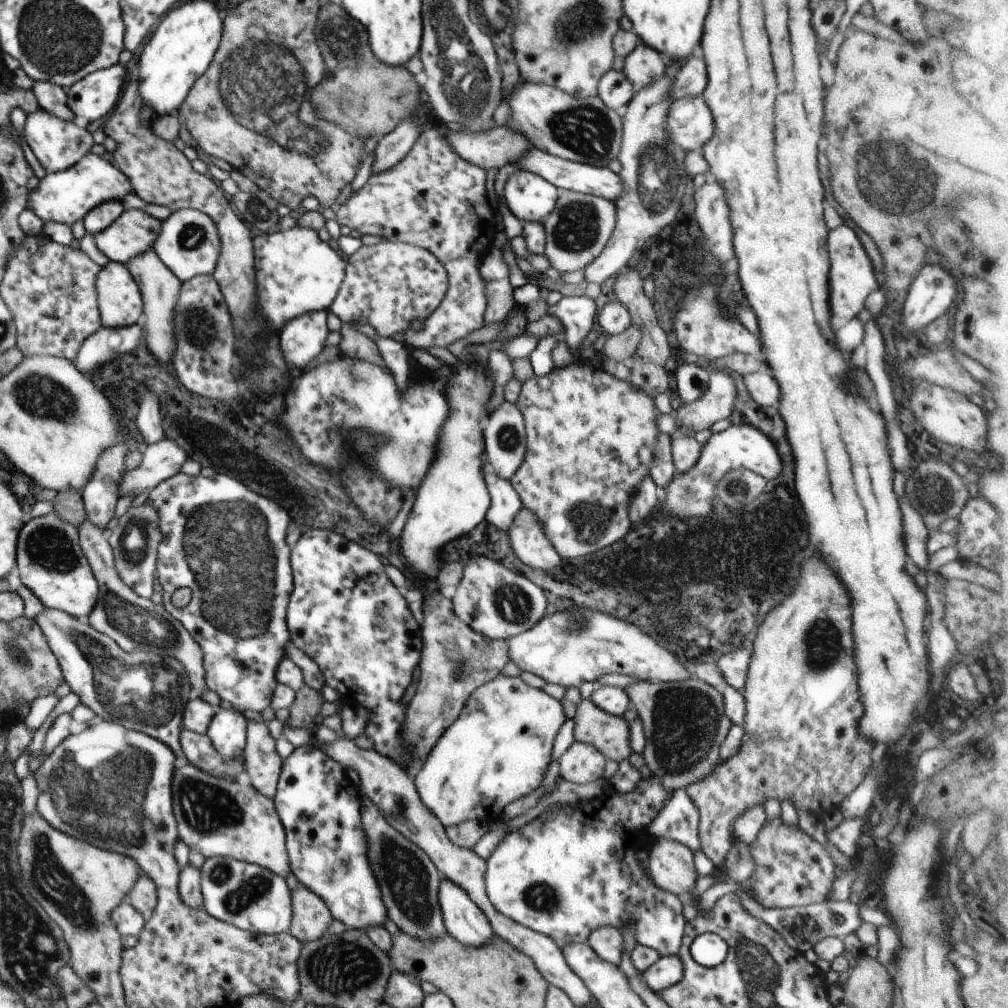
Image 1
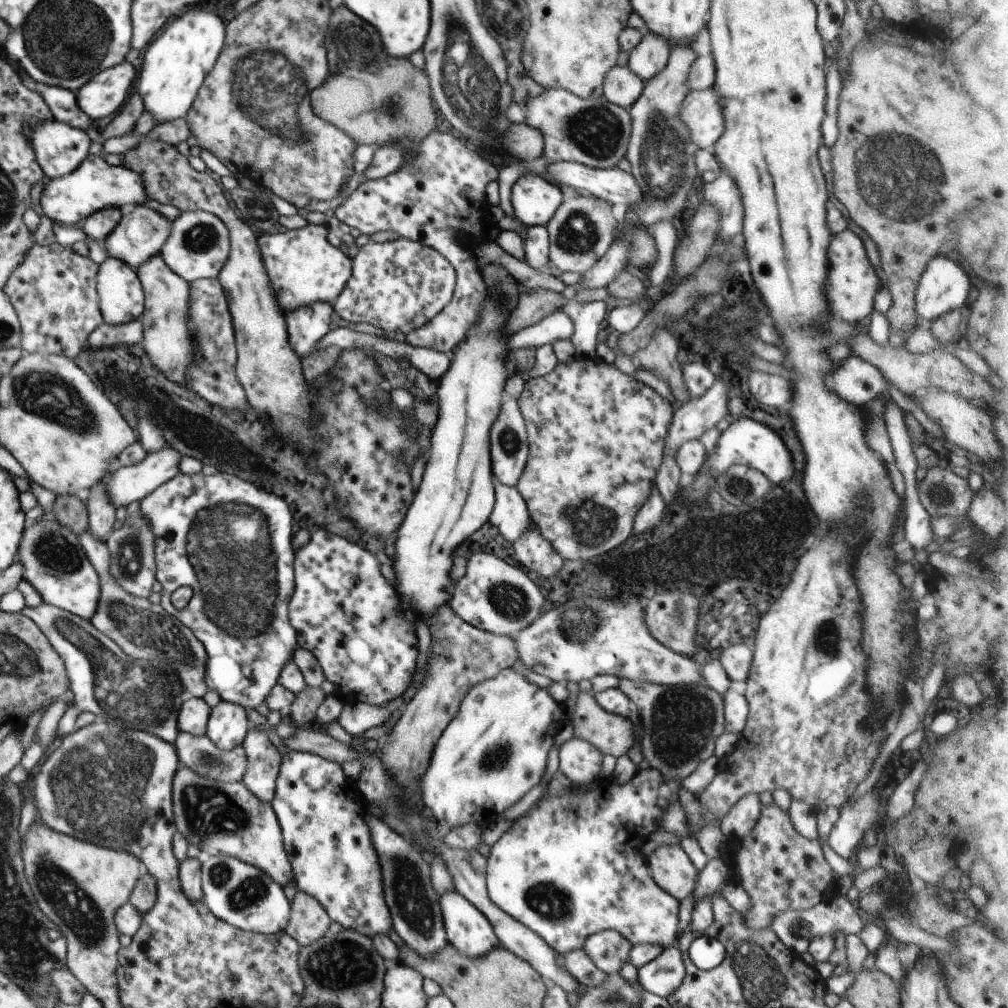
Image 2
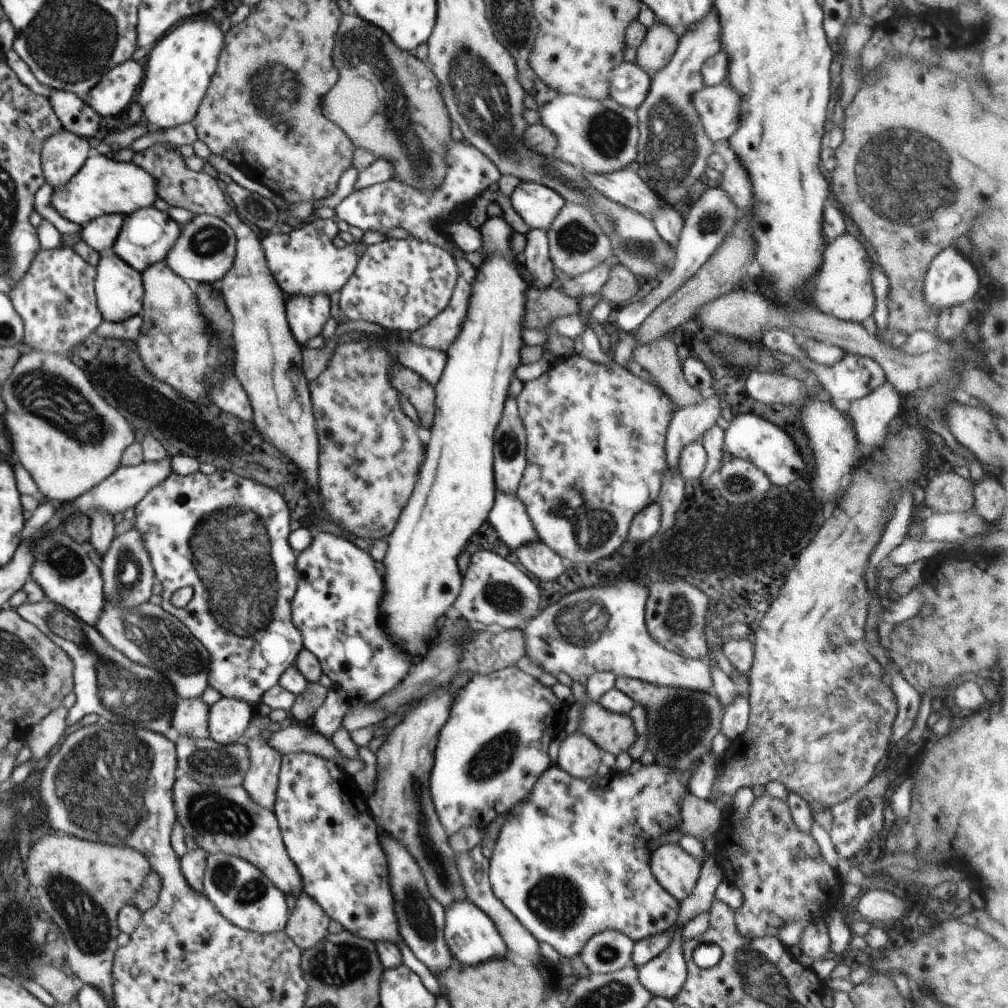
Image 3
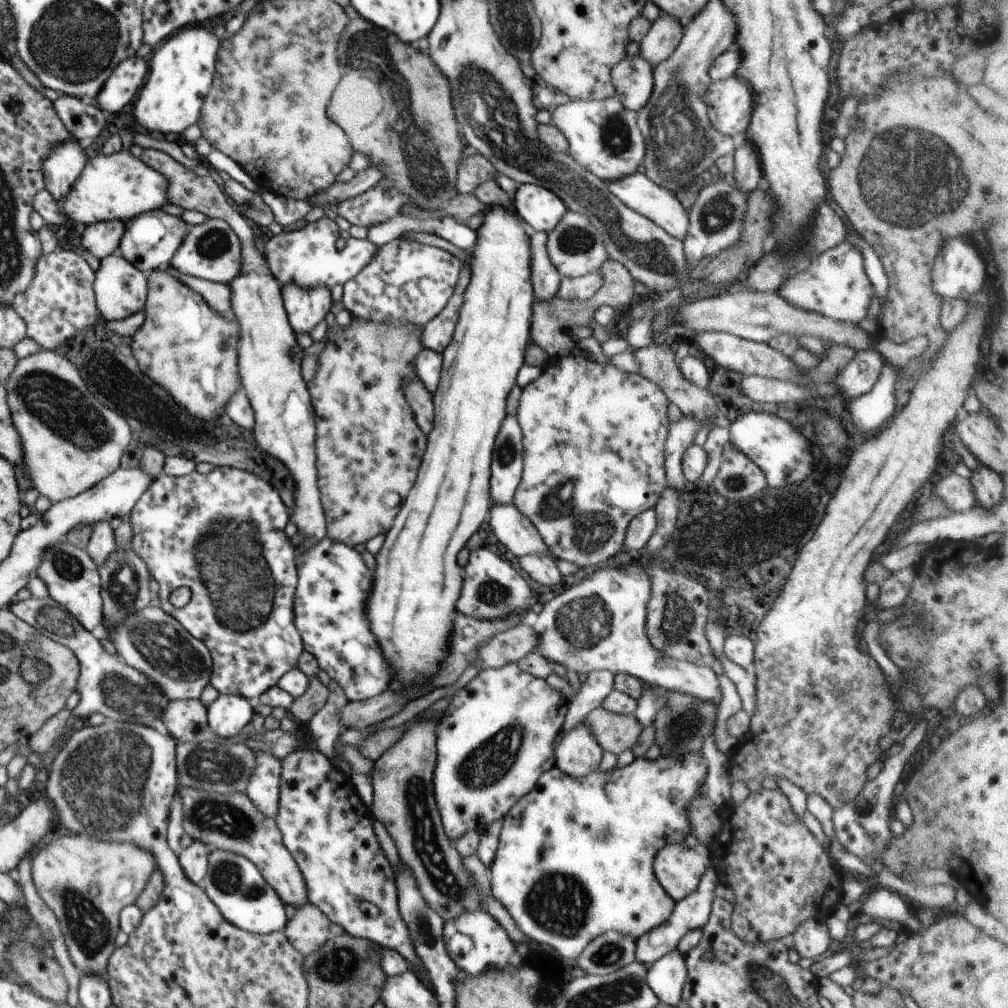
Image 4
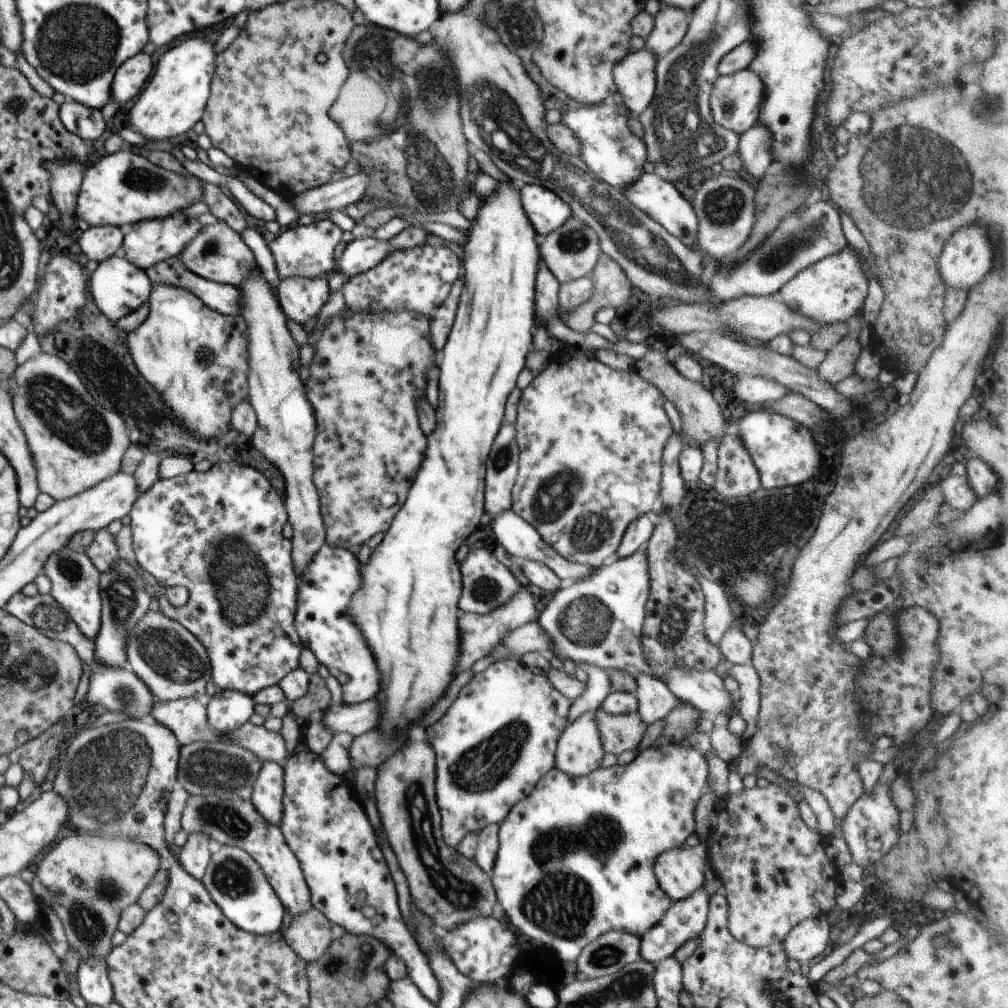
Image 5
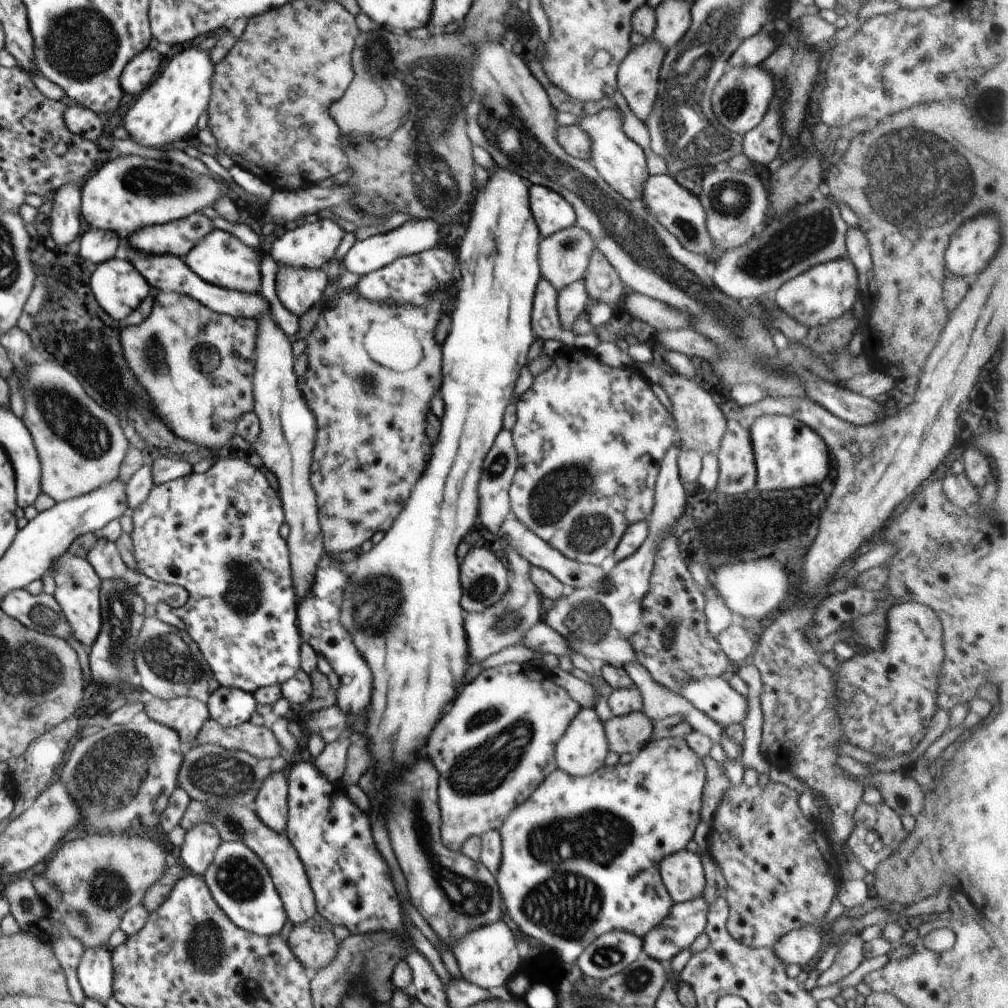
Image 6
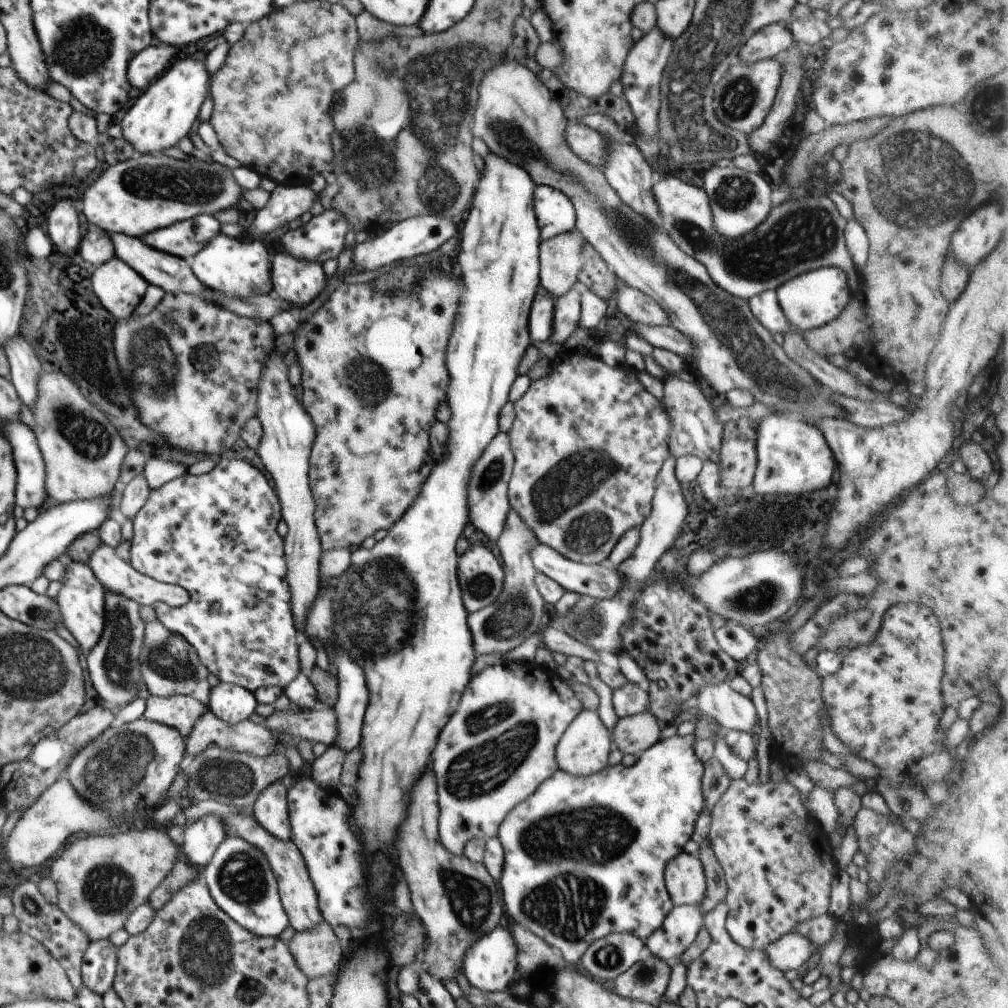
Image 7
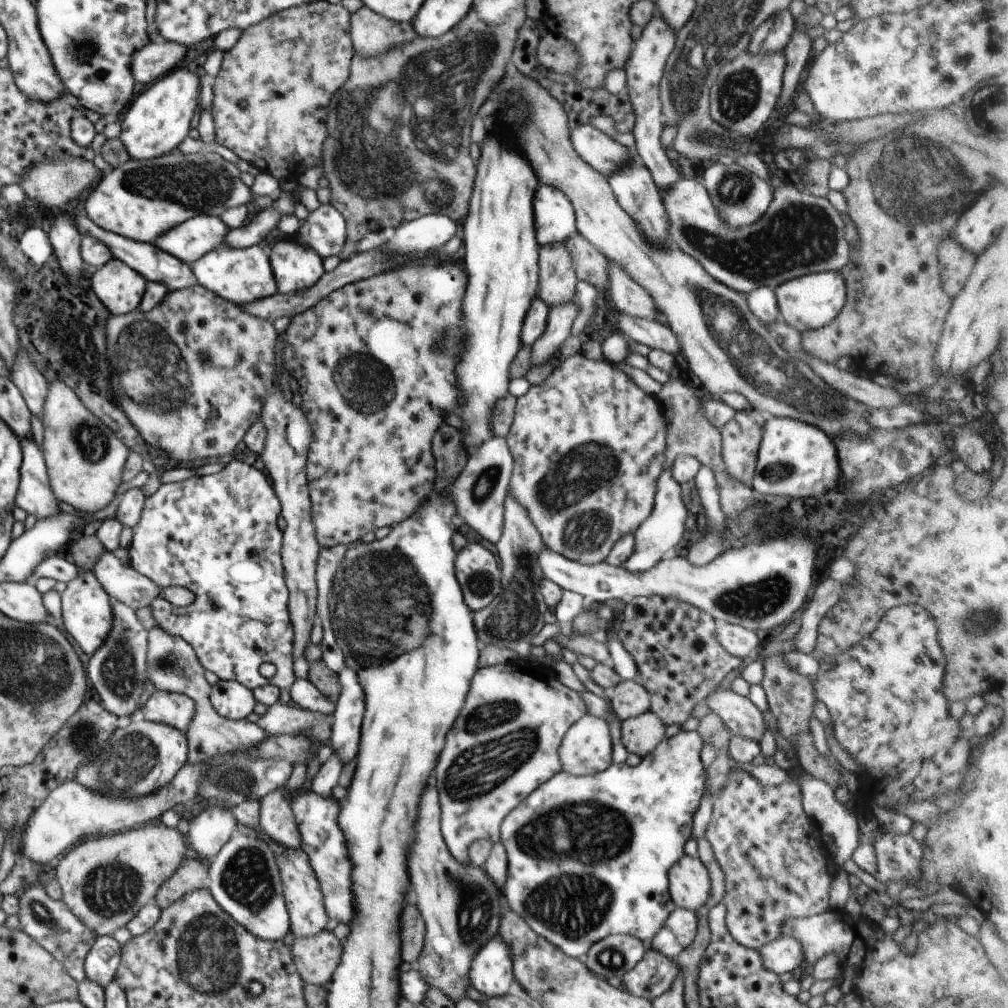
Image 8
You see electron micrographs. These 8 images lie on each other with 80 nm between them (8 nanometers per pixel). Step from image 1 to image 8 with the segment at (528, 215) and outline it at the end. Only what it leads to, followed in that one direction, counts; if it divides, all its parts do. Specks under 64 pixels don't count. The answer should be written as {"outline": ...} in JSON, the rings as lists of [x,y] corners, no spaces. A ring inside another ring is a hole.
{"outline":[[[539,185],[533,196],[533,211],[540,246],[564,243],[576,233],[573,204],[559,188]]]}

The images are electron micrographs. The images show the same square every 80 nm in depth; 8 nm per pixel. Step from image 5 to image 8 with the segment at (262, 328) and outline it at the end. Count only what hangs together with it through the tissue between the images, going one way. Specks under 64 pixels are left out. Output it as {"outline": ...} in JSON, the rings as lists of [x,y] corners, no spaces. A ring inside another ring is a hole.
{"outline":[[[281,389],[272,391],[264,398],[260,420],[264,423],[267,437],[261,454],[265,467],[273,482],[273,489],[281,502],[281,515],[286,520],[281,546],[284,578],[289,590],[288,610],[294,631],[292,651],[294,678],[306,679],[309,675],[309,662],[305,657],[306,647],[311,643],[311,630],[315,625],[317,606],[316,565],[320,544],[315,537],[312,522],[312,503],[309,497],[307,477],[307,454],[312,433],[310,423],[300,408],[286,402]]]}

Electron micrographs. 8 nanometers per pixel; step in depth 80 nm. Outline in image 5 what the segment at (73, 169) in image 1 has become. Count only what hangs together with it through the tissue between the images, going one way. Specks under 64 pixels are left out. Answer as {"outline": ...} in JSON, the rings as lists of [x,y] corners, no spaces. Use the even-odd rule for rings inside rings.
{"outline":[[[125,146],[117,153],[102,157],[91,168],[84,167],[75,216],[85,220],[90,227],[110,225],[125,231],[138,221],[182,213],[181,210],[202,198],[202,179],[190,173],[186,176],[163,169]]]}

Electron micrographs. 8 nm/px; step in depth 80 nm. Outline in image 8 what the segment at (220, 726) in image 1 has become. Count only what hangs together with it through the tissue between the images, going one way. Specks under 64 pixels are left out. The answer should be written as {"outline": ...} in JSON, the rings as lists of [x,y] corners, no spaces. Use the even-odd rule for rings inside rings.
{"outline":[[[219,680],[212,685],[210,698],[220,716],[235,721],[246,719],[257,703],[253,691],[235,680]]]}

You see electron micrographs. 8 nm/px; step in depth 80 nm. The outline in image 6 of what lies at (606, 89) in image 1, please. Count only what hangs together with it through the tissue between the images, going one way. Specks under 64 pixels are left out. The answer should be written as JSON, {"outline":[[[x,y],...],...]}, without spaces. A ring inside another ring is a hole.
{"outline":[[[646,39],[643,44],[633,45],[626,58],[619,64],[617,88],[622,92],[630,110],[644,123],[653,112],[659,91],[659,72],[665,59],[667,48],[656,39]]]}

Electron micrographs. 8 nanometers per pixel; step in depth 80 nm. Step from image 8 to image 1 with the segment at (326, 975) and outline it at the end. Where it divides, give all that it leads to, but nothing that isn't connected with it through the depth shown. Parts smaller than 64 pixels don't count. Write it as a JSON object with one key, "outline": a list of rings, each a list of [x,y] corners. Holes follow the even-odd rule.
{"outline":[[[299,886],[291,893],[293,919],[288,930],[301,943],[318,940],[334,919],[326,903],[312,891]]]}

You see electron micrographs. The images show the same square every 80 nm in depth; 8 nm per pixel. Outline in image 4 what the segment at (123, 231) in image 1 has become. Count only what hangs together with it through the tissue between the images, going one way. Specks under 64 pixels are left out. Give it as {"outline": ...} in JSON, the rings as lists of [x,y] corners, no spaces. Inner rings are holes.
{"outline":[[[162,209],[148,211],[125,223],[119,249],[122,257],[148,276],[153,270],[165,270],[171,264],[172,257],[189,234],[189,228],[182,217],[170,215]]]}

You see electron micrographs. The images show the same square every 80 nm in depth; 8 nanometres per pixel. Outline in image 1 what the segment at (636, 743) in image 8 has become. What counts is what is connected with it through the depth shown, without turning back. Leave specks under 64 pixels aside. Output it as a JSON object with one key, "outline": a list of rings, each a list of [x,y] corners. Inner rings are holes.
{"outline":[[[582,699],[573,717],[576,741],[595,746],[606,758],[616,762],[632,754],[630,729],[624,717],[598,708],[591,699]]]}

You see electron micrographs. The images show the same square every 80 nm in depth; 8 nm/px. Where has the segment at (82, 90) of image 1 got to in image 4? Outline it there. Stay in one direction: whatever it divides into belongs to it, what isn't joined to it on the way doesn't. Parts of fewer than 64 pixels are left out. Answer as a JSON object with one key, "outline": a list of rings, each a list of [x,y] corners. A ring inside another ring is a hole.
{"outline":[[[136,55],[124,59],[106,79],[103,89],[97,96],[97,106],[107,116],[120,112],[126,104],[135,100],[148,73],[149,66],[142,57]]]}

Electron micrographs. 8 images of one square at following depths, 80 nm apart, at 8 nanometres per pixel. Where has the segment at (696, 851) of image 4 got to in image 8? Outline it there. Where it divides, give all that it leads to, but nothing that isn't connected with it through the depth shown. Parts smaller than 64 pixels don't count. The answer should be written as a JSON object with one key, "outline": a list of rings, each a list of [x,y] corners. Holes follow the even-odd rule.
{"outline":[[[689,855],[670,867],[669,893],[676,907],[696,912],[710,898],[711,878],[706,865]]]}

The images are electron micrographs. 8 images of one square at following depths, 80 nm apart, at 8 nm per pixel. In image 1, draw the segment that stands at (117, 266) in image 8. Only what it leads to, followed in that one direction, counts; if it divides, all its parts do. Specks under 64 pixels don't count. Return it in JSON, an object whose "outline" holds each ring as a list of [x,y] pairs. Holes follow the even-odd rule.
{"outline":[[[109,261],[97,274],[95,285],[104,327],[127,327],[141,322],[142,295],[125,264]]]}

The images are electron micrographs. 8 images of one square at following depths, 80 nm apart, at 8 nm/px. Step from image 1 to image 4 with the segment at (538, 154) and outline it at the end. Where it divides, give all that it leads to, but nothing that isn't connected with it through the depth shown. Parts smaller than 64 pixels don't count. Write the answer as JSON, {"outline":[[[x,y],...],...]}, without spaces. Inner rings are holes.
{"outline":[[[634,173],[617,181],[604,182],[610,187],[611,194],[618,196],[627,207],[633,208],[640,215],[646,216],[674,238],[683,241],[688,234],[689,213],[676,197],[676,192],[663,187],[644,173]]]}

